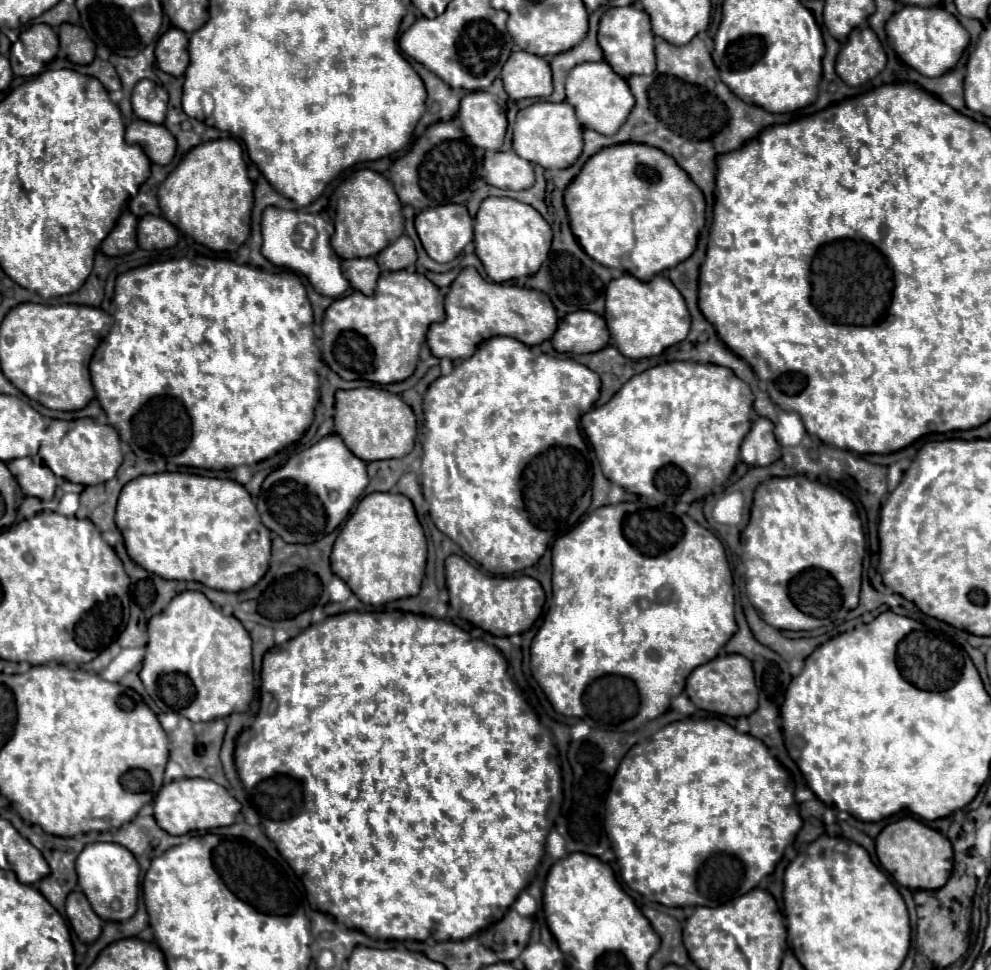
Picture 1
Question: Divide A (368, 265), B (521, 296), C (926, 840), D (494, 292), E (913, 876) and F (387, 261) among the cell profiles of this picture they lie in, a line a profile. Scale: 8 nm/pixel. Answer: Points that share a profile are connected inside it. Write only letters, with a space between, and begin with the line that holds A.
A
B D
C E
F

